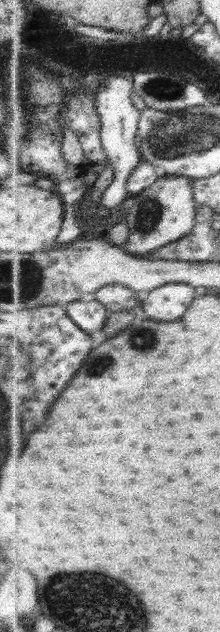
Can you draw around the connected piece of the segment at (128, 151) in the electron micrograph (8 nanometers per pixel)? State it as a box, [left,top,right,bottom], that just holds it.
[96,75,142,209]

